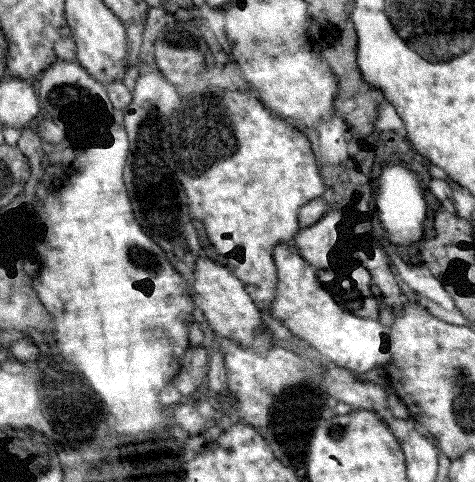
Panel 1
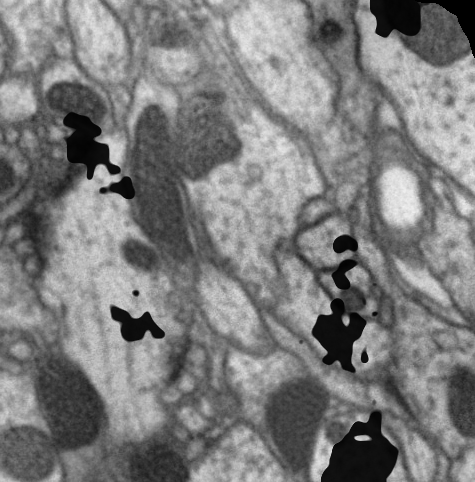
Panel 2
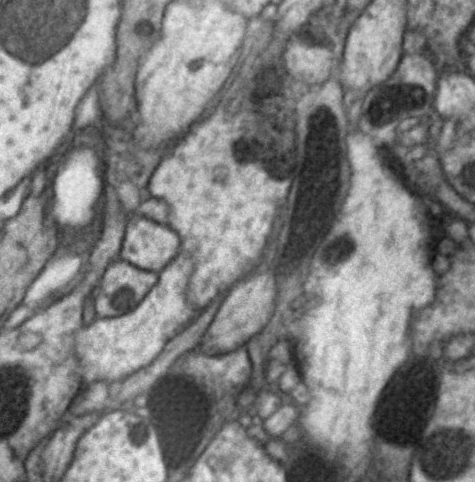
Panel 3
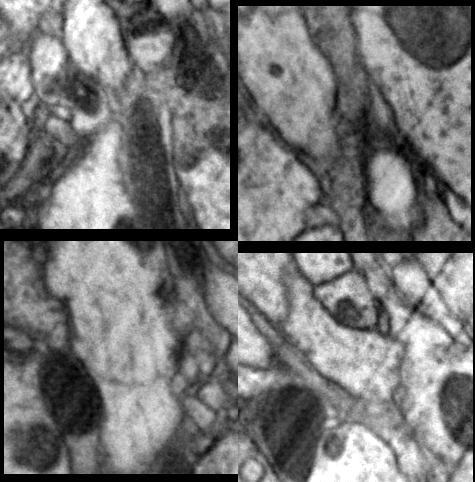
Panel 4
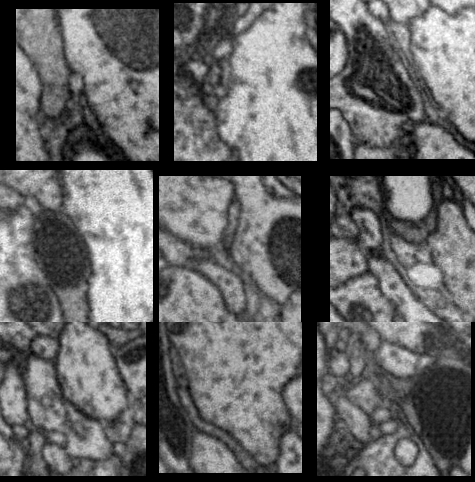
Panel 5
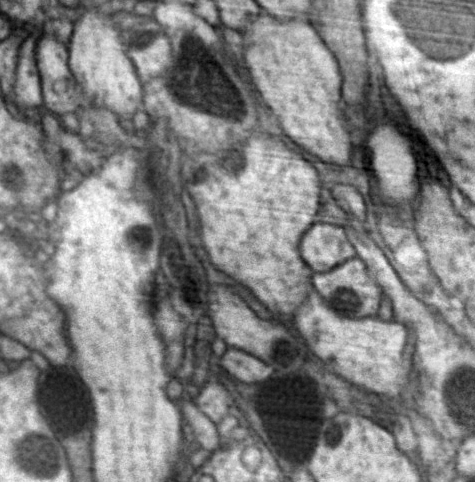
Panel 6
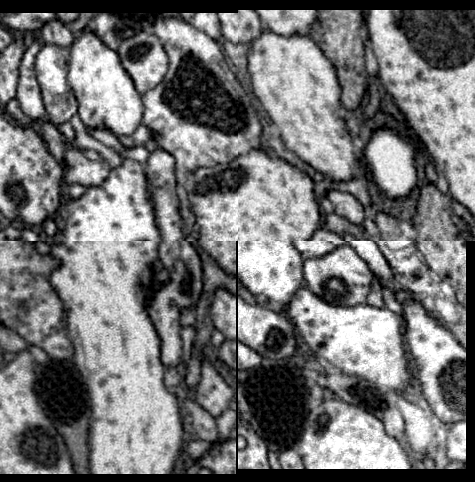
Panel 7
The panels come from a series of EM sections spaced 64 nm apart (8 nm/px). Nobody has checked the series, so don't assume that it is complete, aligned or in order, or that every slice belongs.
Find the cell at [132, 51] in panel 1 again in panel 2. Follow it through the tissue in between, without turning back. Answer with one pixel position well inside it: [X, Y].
[139, 19]

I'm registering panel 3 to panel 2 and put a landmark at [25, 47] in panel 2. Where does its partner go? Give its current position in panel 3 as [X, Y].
[449, 47]

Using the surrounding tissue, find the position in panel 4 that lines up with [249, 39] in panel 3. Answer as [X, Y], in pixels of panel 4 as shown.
[217, 27]

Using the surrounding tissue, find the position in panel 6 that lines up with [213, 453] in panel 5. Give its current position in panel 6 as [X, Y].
[228, 302]

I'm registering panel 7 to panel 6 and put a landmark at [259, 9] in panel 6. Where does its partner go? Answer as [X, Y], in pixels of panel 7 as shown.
[259, 19]

